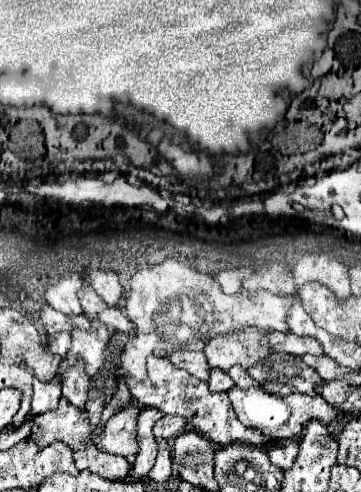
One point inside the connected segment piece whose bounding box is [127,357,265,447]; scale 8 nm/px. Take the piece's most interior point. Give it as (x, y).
(174, 391)

